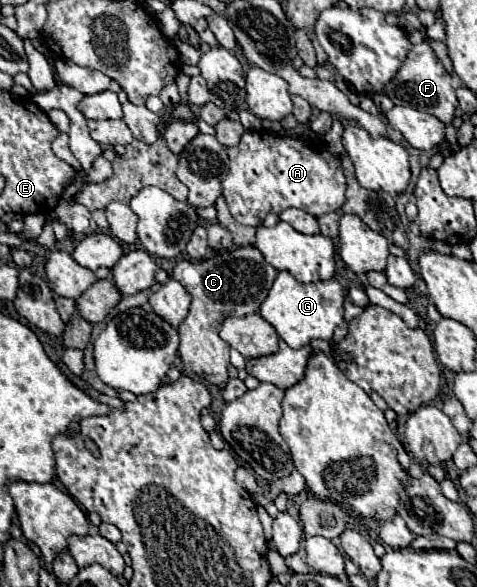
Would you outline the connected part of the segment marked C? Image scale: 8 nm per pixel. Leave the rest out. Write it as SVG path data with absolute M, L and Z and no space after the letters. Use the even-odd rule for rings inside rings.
M253 245L221 249L217 251L217 255L203 261L177 261L171 277L177 279L193 297L189 315L177 329L181 337L179 355L187 369L205 377L217 387L225 385L225 381L229 379L229 345L219 337L219 327L231 315L257 313L273 285L275 275L277 269L273 269Z

